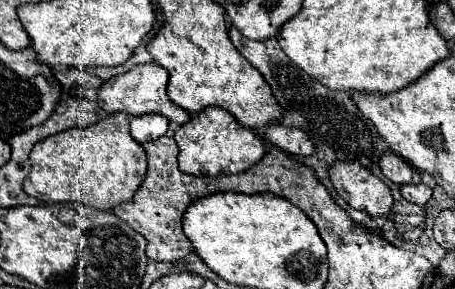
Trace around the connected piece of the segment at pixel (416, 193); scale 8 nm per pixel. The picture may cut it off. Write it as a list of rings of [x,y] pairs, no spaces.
[[[418,183],[418,185],[400,185],[400,191],[404,195],[404,199],[408,199],[410,203],[416,203],[416,205],[426,205],[428,199],[432,197],[432,189],[424,183]]]

